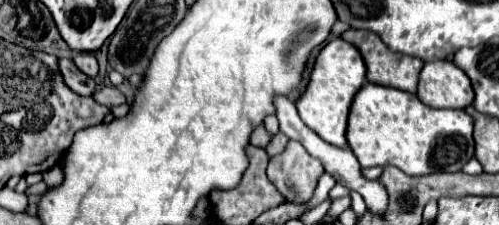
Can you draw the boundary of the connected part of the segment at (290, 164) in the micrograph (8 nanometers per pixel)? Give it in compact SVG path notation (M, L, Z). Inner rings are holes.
M288 141L286 149L270 159L266 173L286 203L302 205L312 199L324 165L298 141Z

